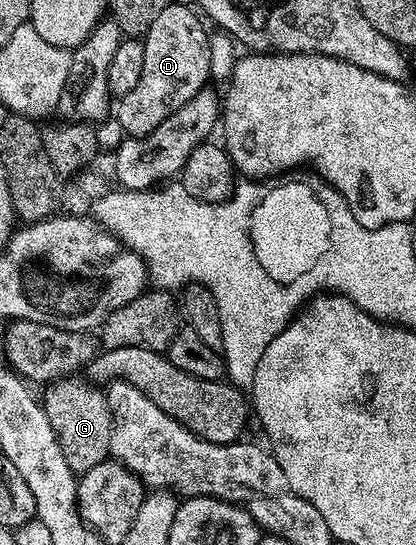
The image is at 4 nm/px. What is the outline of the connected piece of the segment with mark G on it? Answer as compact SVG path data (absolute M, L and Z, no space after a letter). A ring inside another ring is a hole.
M69 376L51 383L42 394L42 405L50 420L50 428L58 436L62 456L70 464L73 474L86 473L94 464L109 457L110 436L112 435L112 413L108 407L105 391L84 376Z

